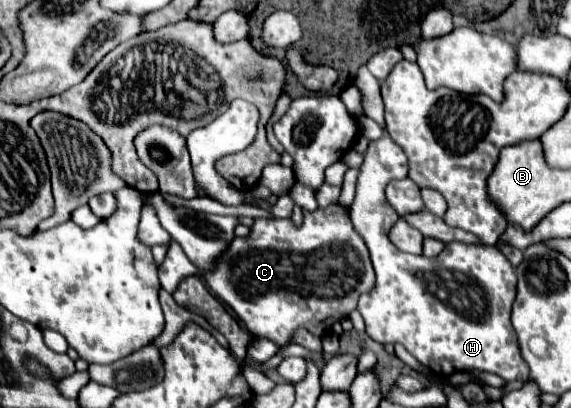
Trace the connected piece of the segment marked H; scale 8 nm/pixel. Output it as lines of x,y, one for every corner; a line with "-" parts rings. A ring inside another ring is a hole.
383,135
381,139
369,143
369,149
367,149
367,153
365,153
365,161
363,161
363,165
361,165
359,181
357,181
355,201
351,203
351,221
353,221
353,225
355,225
355,231
365,239
365,243
367,243
367,247
369,247
371,261
373,261
373,269
375,269
375,275
377,275
375,287
359,297
359,307
357,307
357,309
361,311
361,315
363,315
363,319
365,319
367,335
369,335
373,341
379,341
379,343
401,343
421,365
429,367
435,375
441,375
441,377
449,377
449,375
453,375
453,373
457,373
457,371
475,371
475,369
477,369
477,371
485,371
485,373
495,373
495,375
503,377
505,381
525,381
525,379
529,377
529,367
525,367
525,361
521,359
521,355
519,355
519,351
517,351
517,335
513,335
513,325
509,323
509,311
511,311
513,299
515,299
515,295
517,295
517,275
515,275
515,269
511,267
511,263
505,259
505,255
501,255
501,251
499,251
497,247
449,243
435,259
427,259
427,257
423,257
423,255
407,255
407,253
401,253
401,251
389,241
389,229
395,225
395,221
399,219
399,215
393,213
393,209
389,207
389,203
387,203
387,199
385,199
385,183
389,183
391,179
405,179
407,173
409,173
407,155
405,155
405,151
403,151
397,143
393,143
393,139
389,139
389,135
-
437,269
447,269
447,271
453,271
455,275
457,275
457,273
463,273
465,277
457,275
457,277
451,279
451,277
445,277
443,273
439,275
-
431,291
445,291
445,303
443,303
443,299
439,299
439,297
433,295

